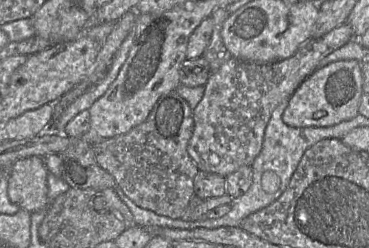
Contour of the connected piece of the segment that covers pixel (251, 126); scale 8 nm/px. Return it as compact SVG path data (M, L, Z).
M345 22L320 38L309 39L288 59L262 64L232 57L217 71L212 72L204 85L202 100L193 110L194 129L187 146L187 152L198 169L226 177L242 166L251 166L262 150L266 126L273 110L282 101L289 100L324 57L353 39L352 27Z

